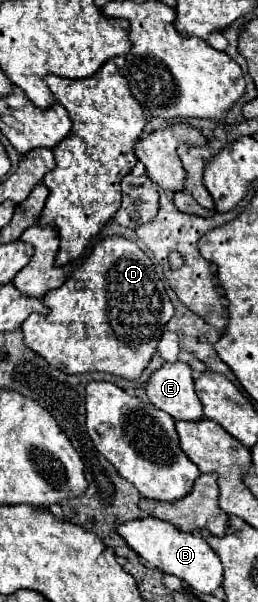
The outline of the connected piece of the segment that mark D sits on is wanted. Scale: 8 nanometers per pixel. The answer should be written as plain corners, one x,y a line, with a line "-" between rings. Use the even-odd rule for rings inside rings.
124,236
98,240
72,276
60,288
44,294
42,302
48,306
48,314
30,314
22,324
28,348
68,374
96,370
126,380
136,380
148,366
164,326
174,314
154,262

